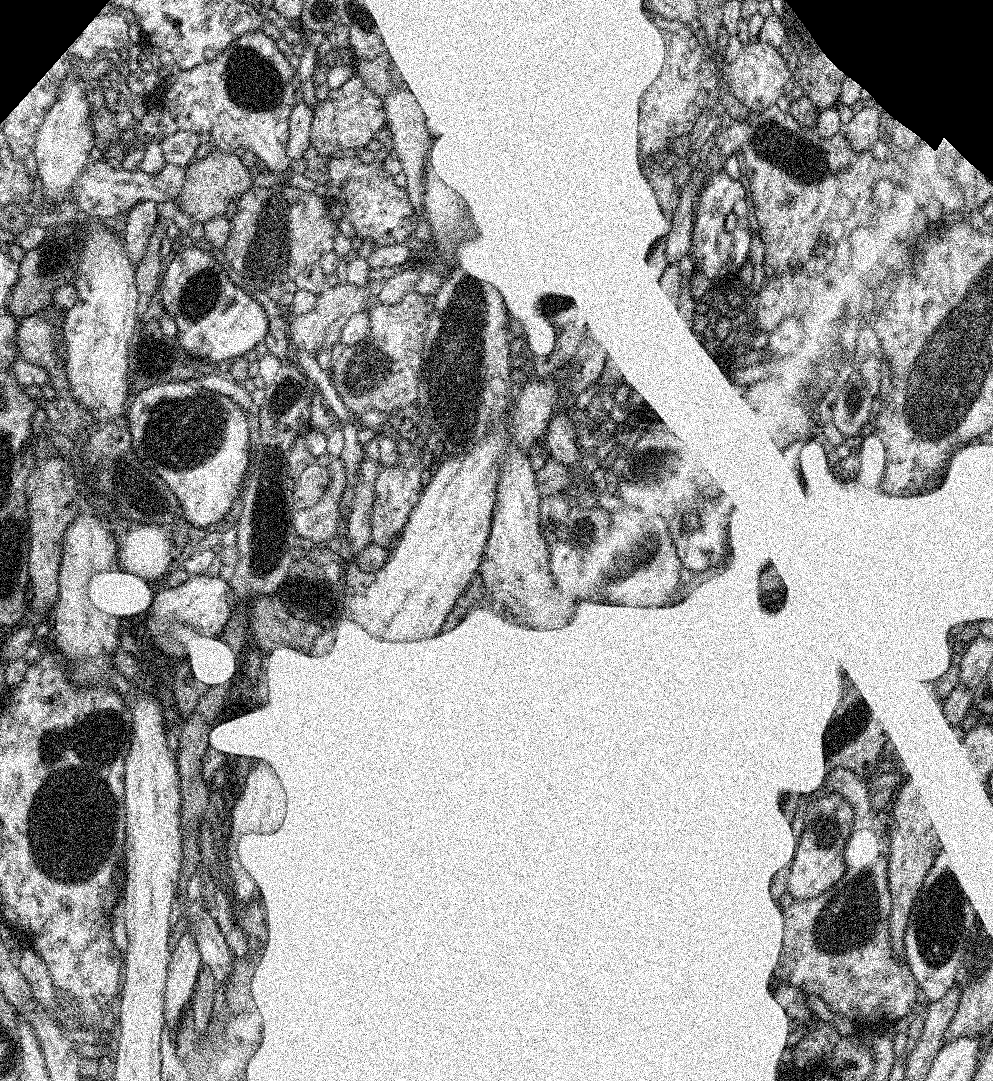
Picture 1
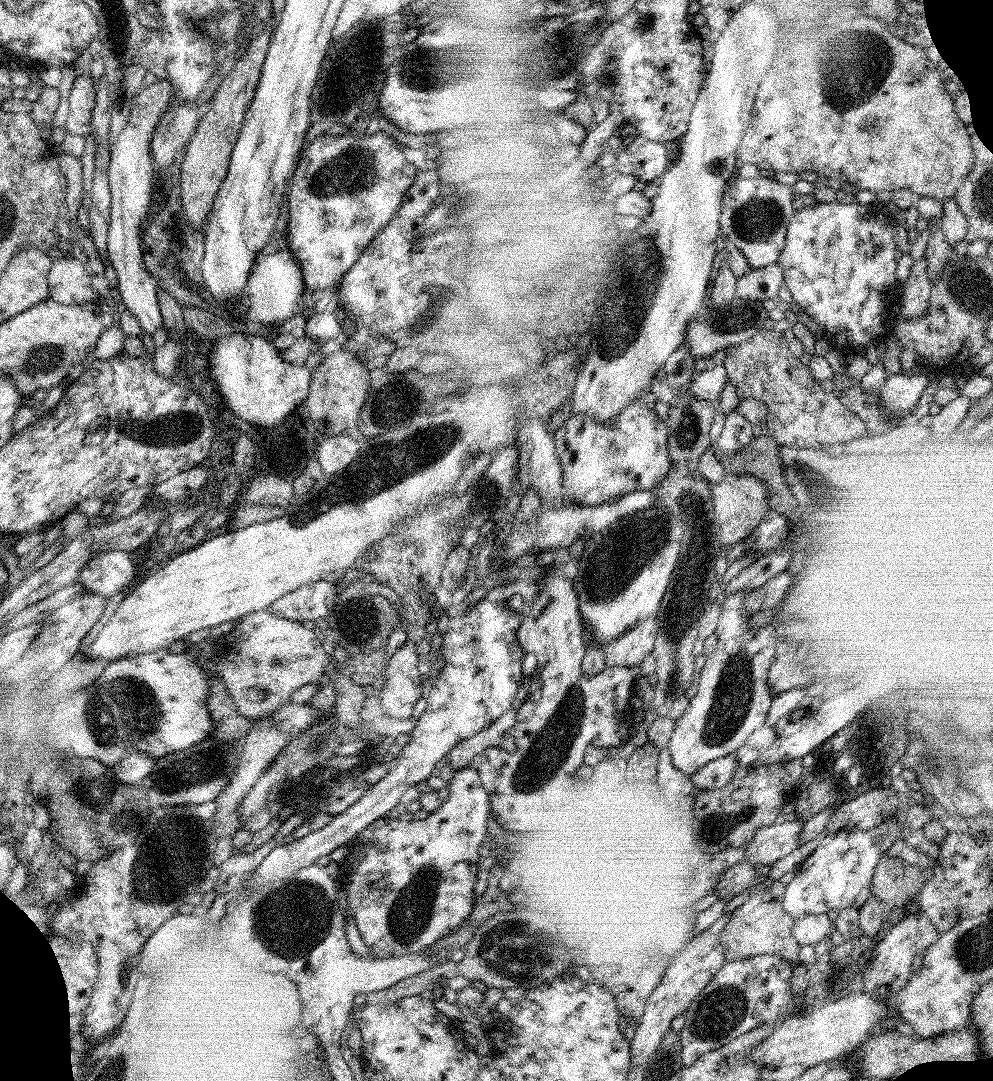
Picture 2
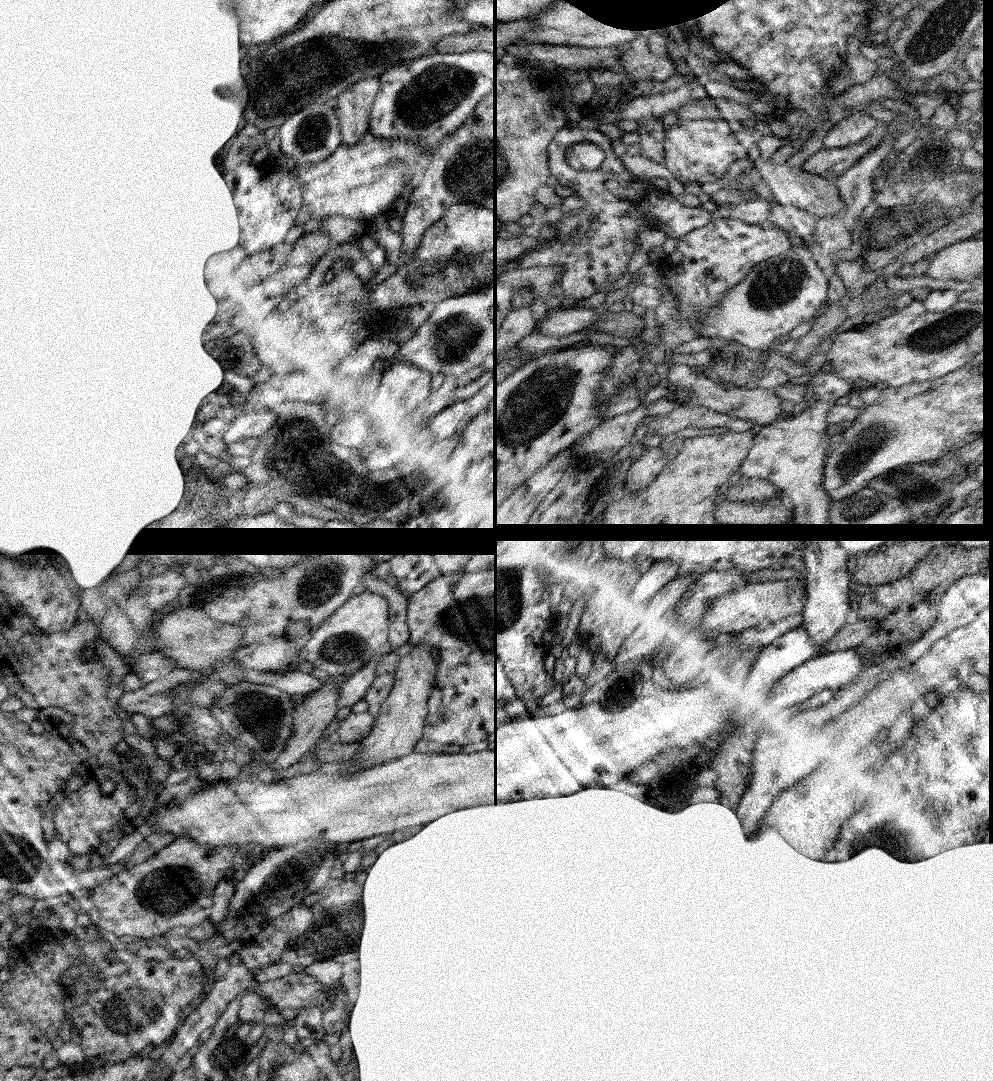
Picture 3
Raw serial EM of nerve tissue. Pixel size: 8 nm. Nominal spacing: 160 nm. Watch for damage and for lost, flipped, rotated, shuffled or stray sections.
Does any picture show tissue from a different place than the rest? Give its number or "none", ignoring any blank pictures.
none

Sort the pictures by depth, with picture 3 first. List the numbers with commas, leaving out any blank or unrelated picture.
3, 1, 2

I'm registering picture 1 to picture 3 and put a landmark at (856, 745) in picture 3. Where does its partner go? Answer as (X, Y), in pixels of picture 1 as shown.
(144, 896)

